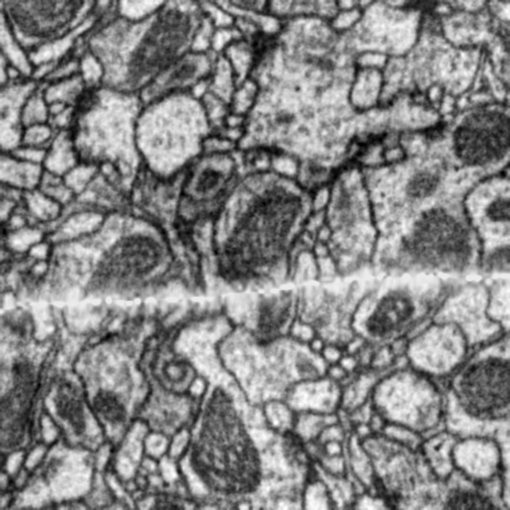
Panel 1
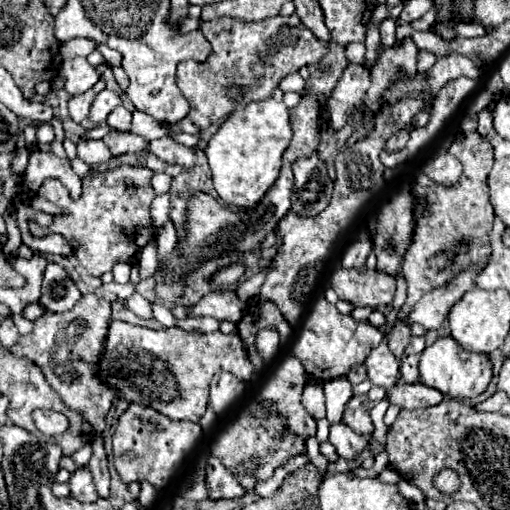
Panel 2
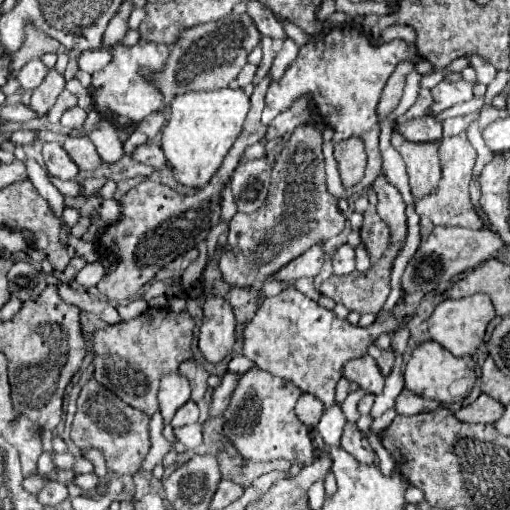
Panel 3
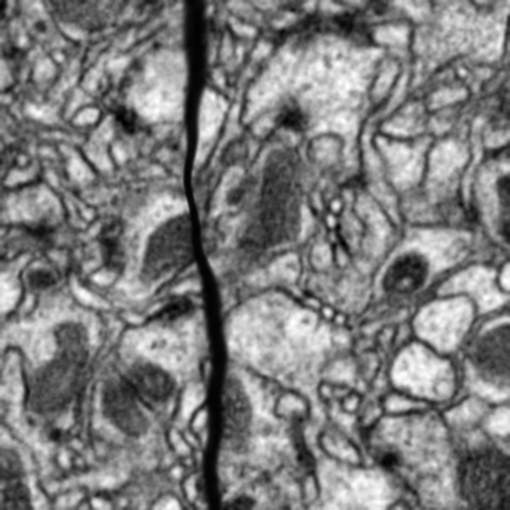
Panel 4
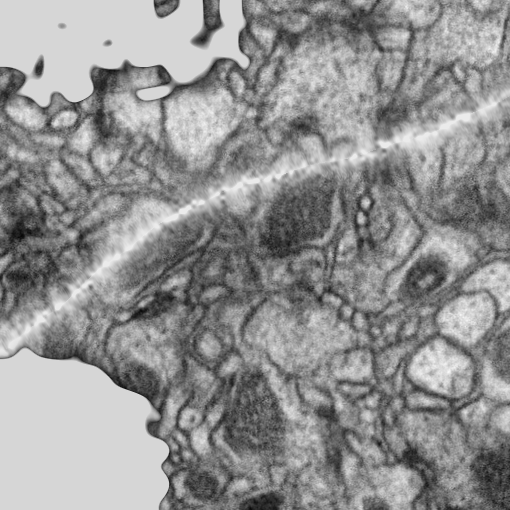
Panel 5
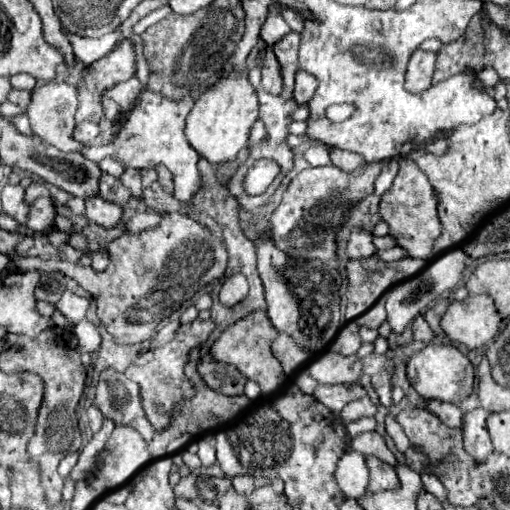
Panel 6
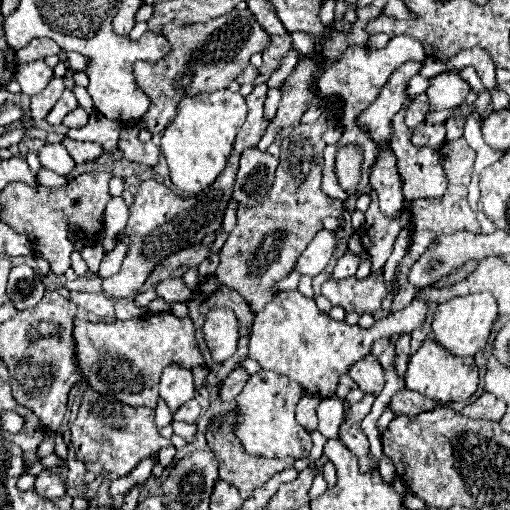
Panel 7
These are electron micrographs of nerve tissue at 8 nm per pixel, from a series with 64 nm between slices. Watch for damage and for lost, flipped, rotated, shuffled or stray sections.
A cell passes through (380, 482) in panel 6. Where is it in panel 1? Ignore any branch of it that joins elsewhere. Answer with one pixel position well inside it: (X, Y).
(342, 492)

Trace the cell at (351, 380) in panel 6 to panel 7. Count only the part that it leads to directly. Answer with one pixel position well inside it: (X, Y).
(367, 373)

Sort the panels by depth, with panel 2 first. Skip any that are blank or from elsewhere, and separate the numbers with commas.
2, 7, 3, 4, 5, 1, 6

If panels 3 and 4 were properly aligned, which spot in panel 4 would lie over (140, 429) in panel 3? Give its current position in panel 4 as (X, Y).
(158, 429)

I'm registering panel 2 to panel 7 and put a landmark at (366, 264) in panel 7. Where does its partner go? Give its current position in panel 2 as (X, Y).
(374, 250)

